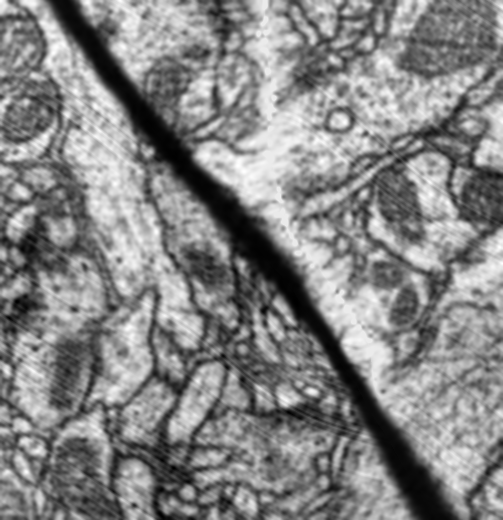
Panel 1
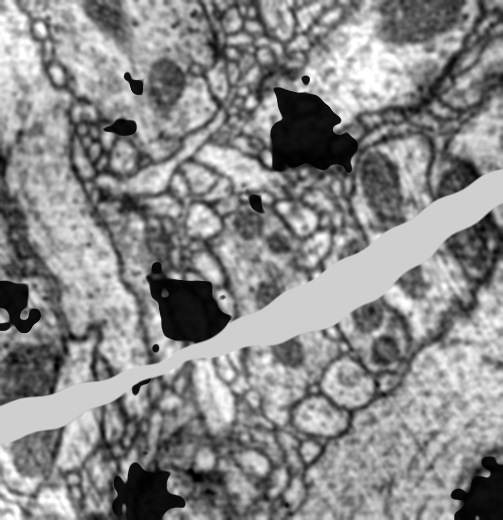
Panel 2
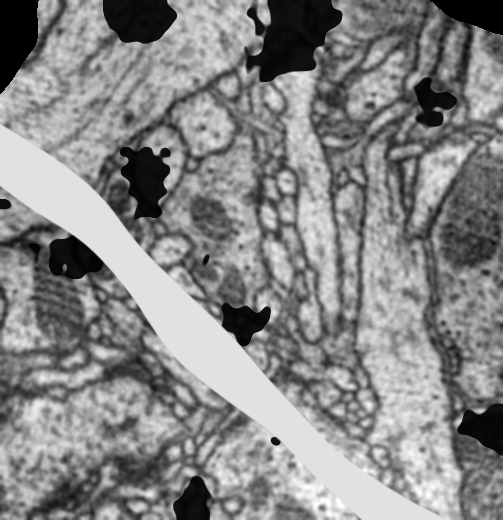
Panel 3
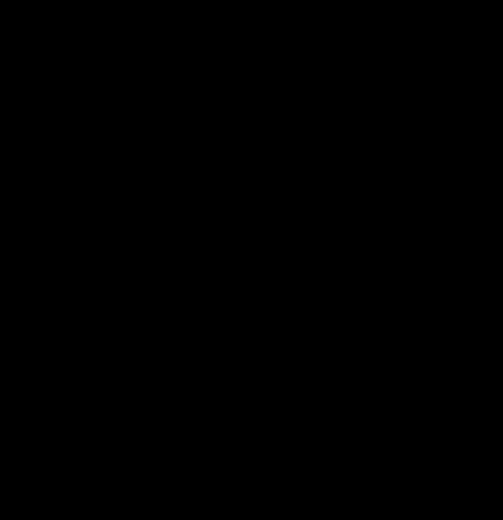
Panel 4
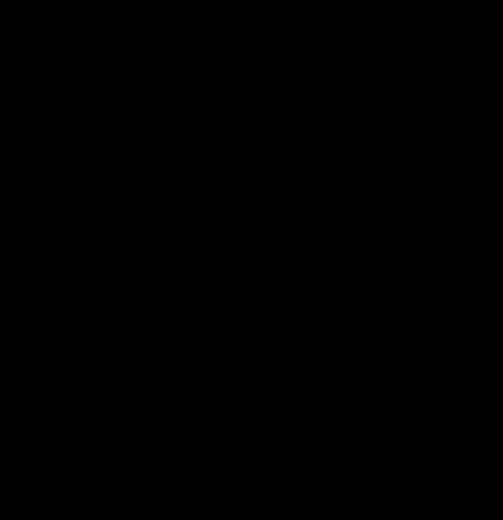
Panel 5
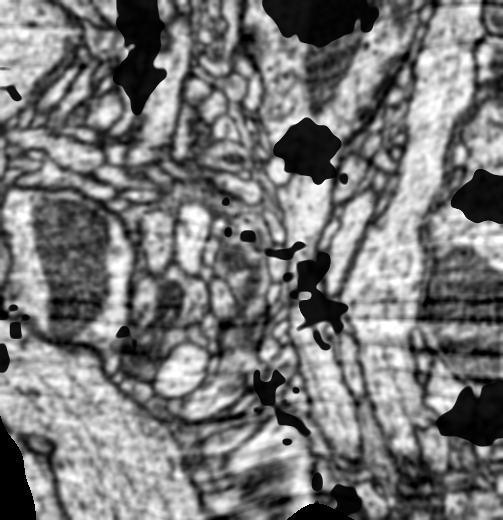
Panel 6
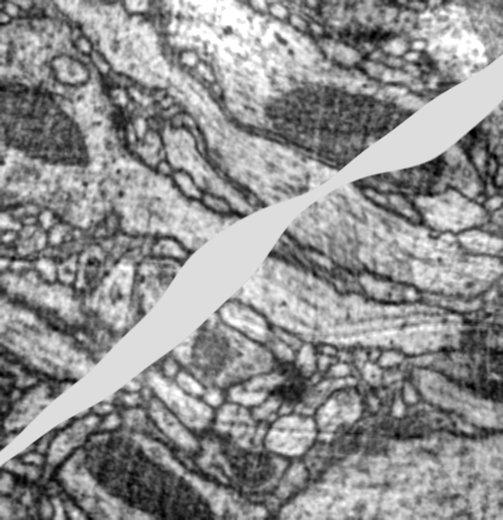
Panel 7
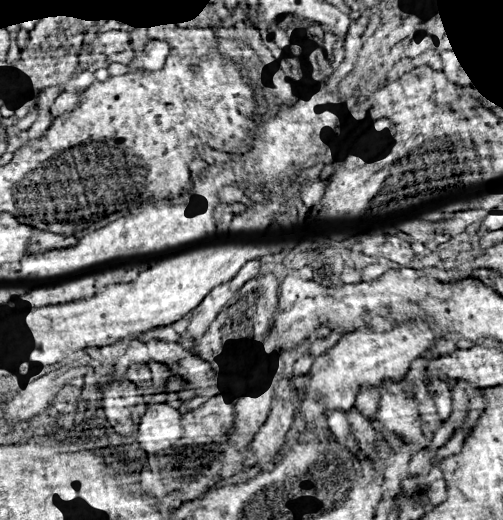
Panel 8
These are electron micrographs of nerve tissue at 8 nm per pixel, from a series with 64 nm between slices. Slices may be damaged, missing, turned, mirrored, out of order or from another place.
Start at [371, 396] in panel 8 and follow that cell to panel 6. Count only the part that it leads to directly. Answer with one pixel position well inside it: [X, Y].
[116, 175]

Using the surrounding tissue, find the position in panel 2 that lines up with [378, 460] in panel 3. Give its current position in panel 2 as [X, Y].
[60, 68]

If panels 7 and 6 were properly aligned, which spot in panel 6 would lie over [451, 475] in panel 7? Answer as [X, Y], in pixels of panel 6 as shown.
[161, 513]

